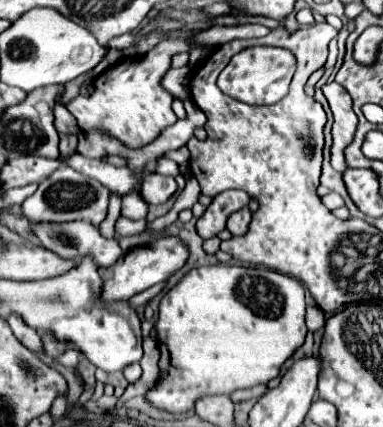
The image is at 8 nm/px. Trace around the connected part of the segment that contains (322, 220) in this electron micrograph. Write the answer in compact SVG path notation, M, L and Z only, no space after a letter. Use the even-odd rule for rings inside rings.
M315 23L293 33L281 25L265 37L229 41L213 49L191 71L189 81L193 103L207 115L207 139L199 141L197 137L191 137L187 143L187 149L191 151L189 169L199 181L203 195L219 195L227 189L243 189L259 201L259 211L253 215L247 235L223 241L221 251L233 255L245 265L265 265L273 271L297 277L327 315L333 315L341 307L358 300L357 295L339 288L331 273L329 257L339 241L353 235L353 229L349 227L353 221L339 221L317 195L323 163L323 127L327 123L327 115L323 105L313 97L307 97L303 91L309 75L325 65L327 43L335 35L337 31L327 23ZM249 45L285 47L297 59L297 71L293 75L289 93L275 105L251 107L235 99L231 101L231 97L225 97L215 83L217 71L223 71L229 59Z

